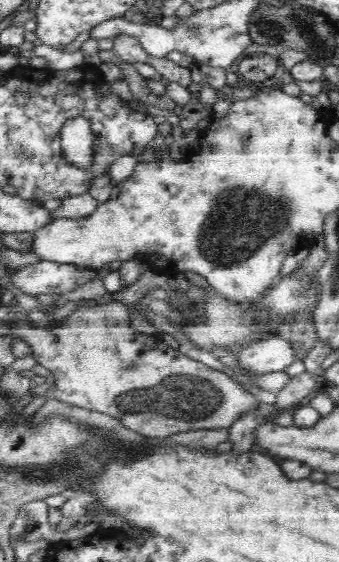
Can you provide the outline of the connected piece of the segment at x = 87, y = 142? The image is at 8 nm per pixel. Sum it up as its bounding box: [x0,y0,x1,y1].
[61,118,93,166]

